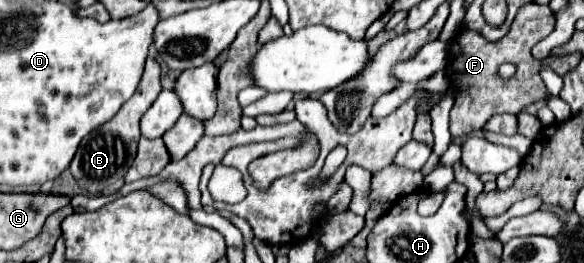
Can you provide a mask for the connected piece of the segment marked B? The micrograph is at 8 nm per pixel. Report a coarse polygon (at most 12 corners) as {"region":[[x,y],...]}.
{"region":[[149,58],[133,98],[81,142],[69,170],[91,196],[131,168],[161,92]]}

